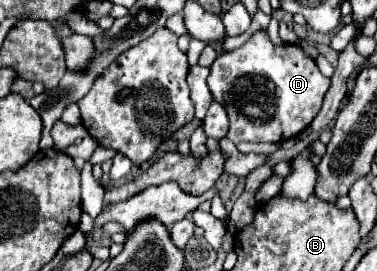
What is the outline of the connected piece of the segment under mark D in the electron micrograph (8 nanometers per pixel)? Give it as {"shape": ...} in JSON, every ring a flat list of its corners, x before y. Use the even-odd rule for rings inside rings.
{"shape":[[256,31,242,47,216,57,210,65,208,87,214,101,218,101,230,117,228,139,232,143,282,143,312,123,330,89,330,79,324,77,316,63,298,47,274,45,266,31]]}

